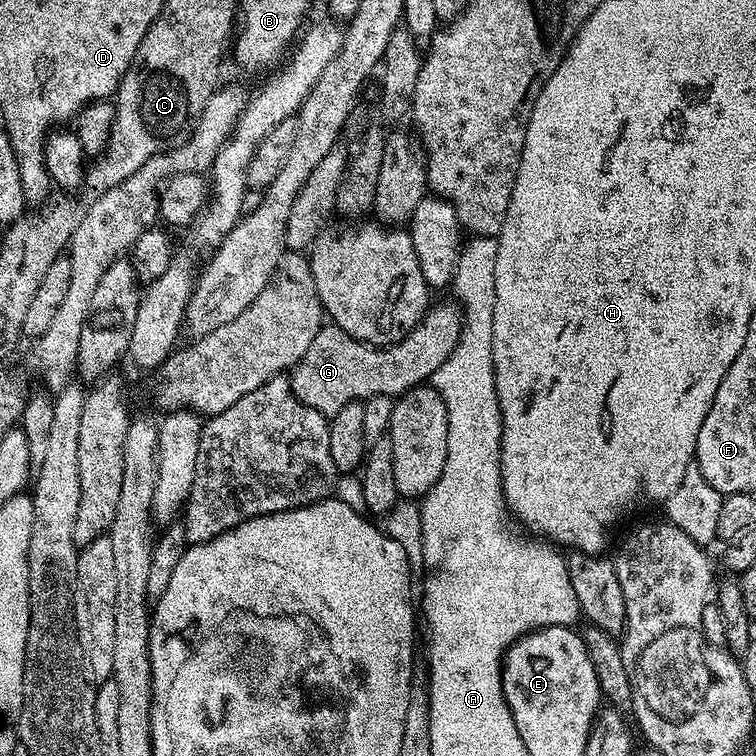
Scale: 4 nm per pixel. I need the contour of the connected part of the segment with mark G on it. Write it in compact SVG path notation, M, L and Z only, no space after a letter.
M433 303L423 318L396 344L373 346L355 340L346 330L322 326L314 342L291 369L292 392L301 404L331 417L344 404L355 404L371 396L398 397L425 383L452 353L460 337L462 312L455 303Z

